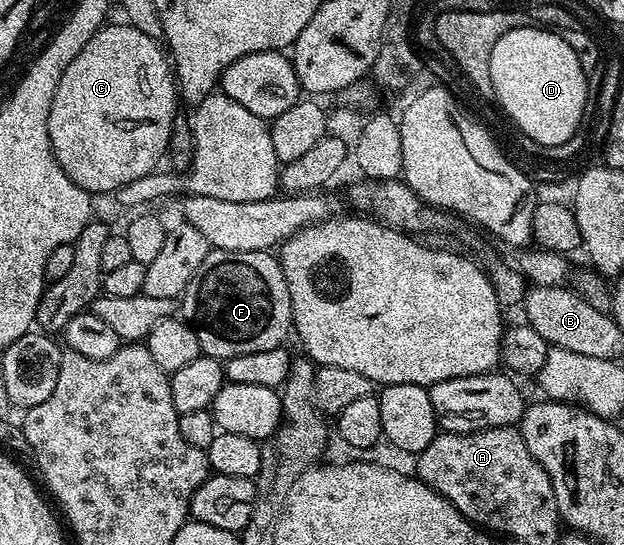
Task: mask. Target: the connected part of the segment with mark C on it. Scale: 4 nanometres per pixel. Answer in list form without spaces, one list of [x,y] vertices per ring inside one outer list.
[[[104,23],[98,32],[85,42],[81,54],[65,66],[53,106],[49,106],[49,142],[61,170],[69,174],[77,186],[86,192],[115,194],[134,179],[143,178],[160,167],[159,159],[167,156],[171,147],[171,132],[177,121],[177,81],[173,65],[158,39],[143,34],[133,25]]]

